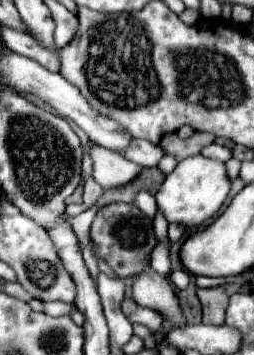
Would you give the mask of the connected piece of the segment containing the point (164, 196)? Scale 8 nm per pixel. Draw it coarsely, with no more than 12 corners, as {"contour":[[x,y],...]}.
{"contour":[[182,159],[156,203],[170,223],[200,225],[232,183],[222,161]]}

